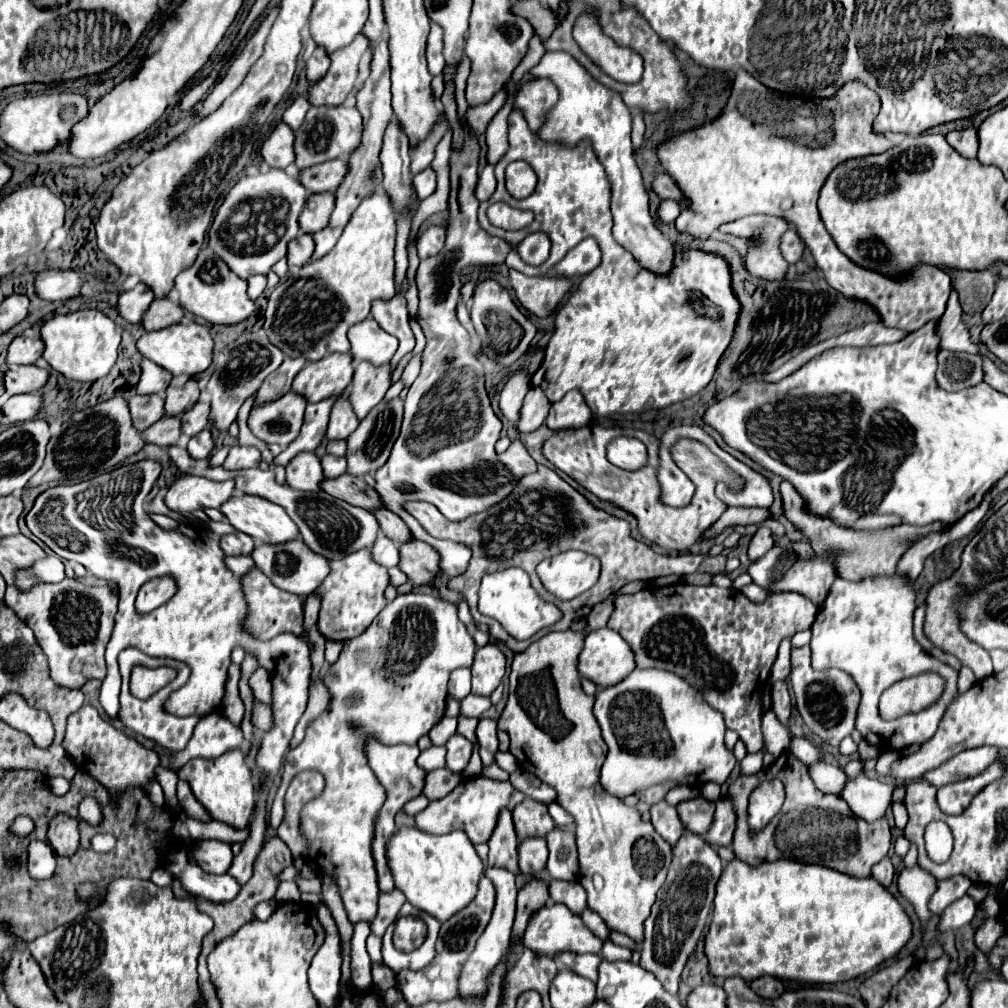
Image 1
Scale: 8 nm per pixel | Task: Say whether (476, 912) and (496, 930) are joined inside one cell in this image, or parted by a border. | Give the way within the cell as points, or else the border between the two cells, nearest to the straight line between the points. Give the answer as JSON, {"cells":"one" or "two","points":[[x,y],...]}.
{"cells":"two","points":[[460,995],[459,978],[463,966],[473,953],[477,940],[490,922],[496,902],[495,885],[488,876],[484,875]]}

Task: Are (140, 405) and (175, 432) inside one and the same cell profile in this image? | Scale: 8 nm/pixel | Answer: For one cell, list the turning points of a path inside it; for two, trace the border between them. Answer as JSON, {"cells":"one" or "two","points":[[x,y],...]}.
{"cells":"two","points":[[142,433],[146,433],[146,431],[153,424],[156,424],[159,420],[161,420],[161,418],[164,418],[166,415]]}

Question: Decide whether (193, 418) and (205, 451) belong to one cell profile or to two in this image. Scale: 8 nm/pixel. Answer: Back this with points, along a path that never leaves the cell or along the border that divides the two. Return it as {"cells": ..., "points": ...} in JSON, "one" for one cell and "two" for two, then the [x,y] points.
{"cells":"two","points":[[187,449],[189,440],[191,440],[193,436],[197,436],[197,434],[201,433],[203,430],[210,429]]}

